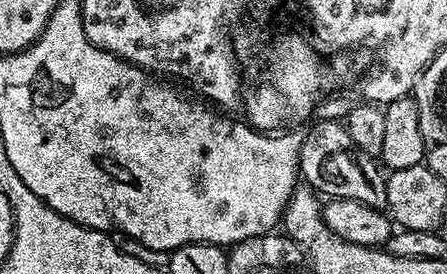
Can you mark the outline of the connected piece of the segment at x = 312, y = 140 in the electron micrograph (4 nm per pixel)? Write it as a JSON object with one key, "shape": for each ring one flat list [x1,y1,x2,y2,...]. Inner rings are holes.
{"shape":[[318,120,311,125,313,128,308,133,303,133,300,141,300,175,303,183,328,198,354,198,354,202,366,202,366,206,387,209,388,182,381,165,356,145,341,121,339,124,336,120]]}

